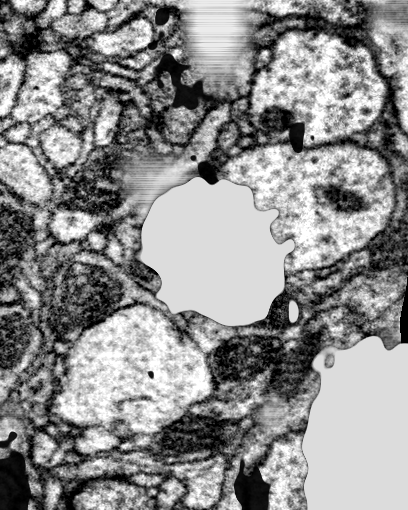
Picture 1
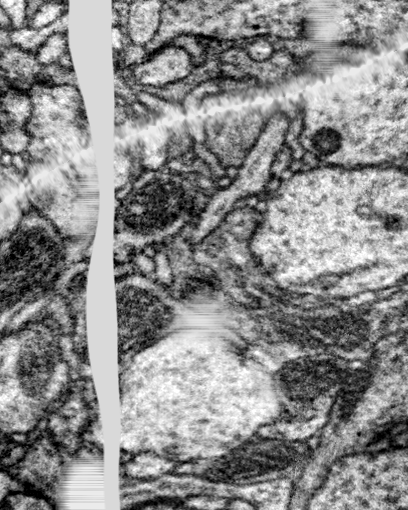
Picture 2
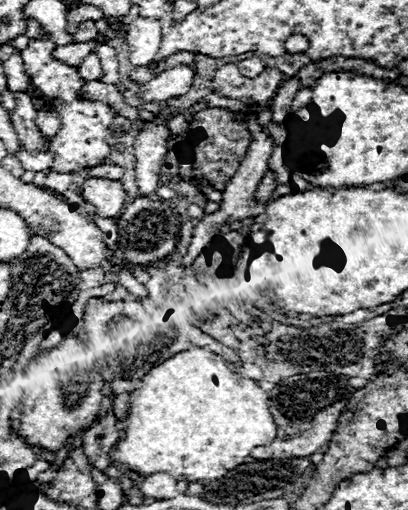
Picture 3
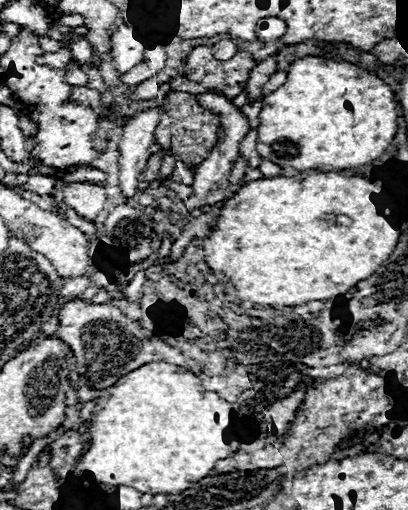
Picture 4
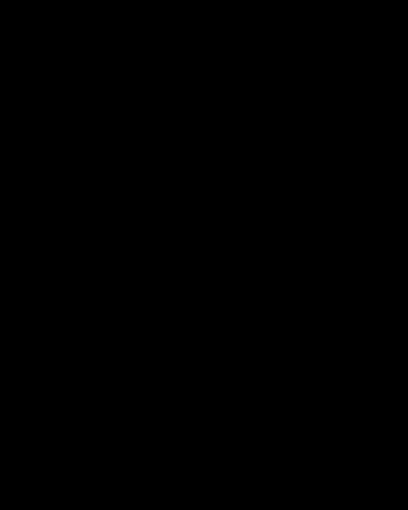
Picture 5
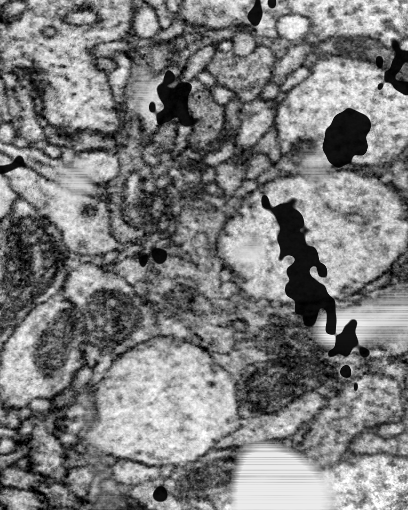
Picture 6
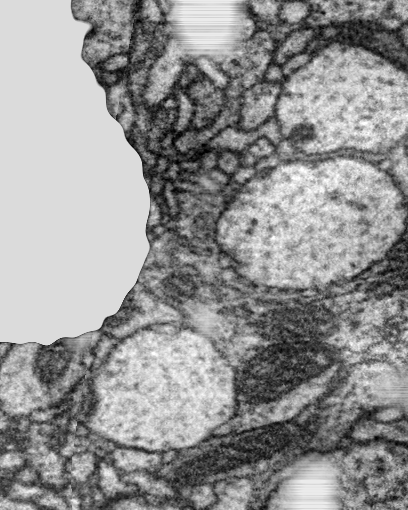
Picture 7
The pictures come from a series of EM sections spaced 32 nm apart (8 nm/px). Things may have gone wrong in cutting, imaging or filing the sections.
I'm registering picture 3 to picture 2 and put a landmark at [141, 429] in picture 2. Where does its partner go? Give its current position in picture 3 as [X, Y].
[154, 449]

